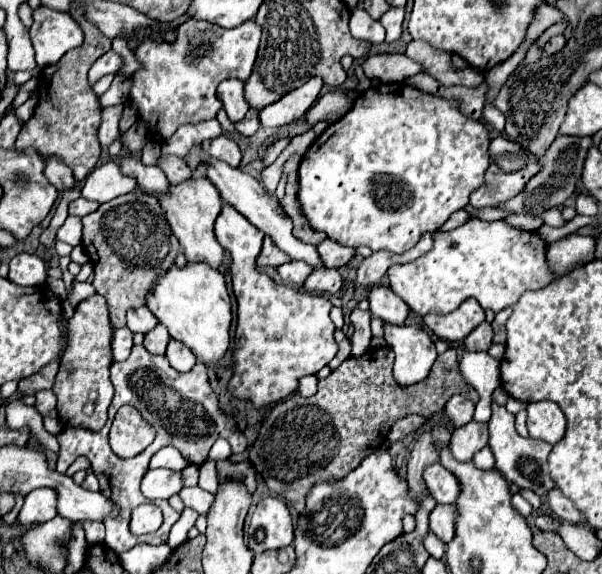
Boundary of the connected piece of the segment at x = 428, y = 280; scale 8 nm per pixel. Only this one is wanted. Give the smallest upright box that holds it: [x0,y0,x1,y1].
[387,217,555,317]

